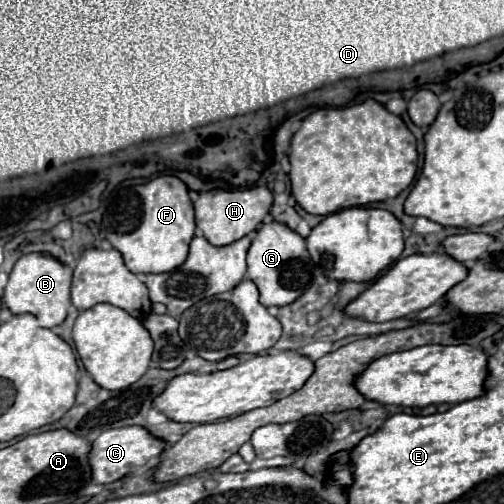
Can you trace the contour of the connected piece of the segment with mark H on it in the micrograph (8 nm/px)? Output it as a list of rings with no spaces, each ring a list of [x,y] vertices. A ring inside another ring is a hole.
[[[253,187],[245,191],[215,189],[209,193],[199,193],[199,199],[195,203],[197,229],[201,229],[203,237],[215,247],[231,245],[241,237],[245,237],[247,233],[255,231],[265,219],[265,215],[269,213],[271,205],[273,205],[273,195],[269,193],[267,187]]]

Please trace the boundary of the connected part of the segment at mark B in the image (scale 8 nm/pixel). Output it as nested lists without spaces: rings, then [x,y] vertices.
[[[29,253],[23,255],[13,271],[9,273],[9,283],[5,287],[3,303],[13,315],[23,315],[31,313],[39,319],[41,327],[53,329],[61,325],[67,317],[67,309],[71,305],[71,277],[73,277],[73,267],[63,265],[61,261],[53,259],[51,255],[41,255],[41,253]]]

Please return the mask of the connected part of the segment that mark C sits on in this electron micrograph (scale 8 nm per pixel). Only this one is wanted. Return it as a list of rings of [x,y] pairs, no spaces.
[[[129,425],[123,429],[109,429],[107,433],[101,433],[93,441],[93,449],[89,453],[89,463],[93,467],[93,483],[107,485],[117,479],[123,479],[133,467],[141,467],[149,459],[159,457],[163,453],[163,449],[167,449],[167,441],[151,435],[141,425]]]

